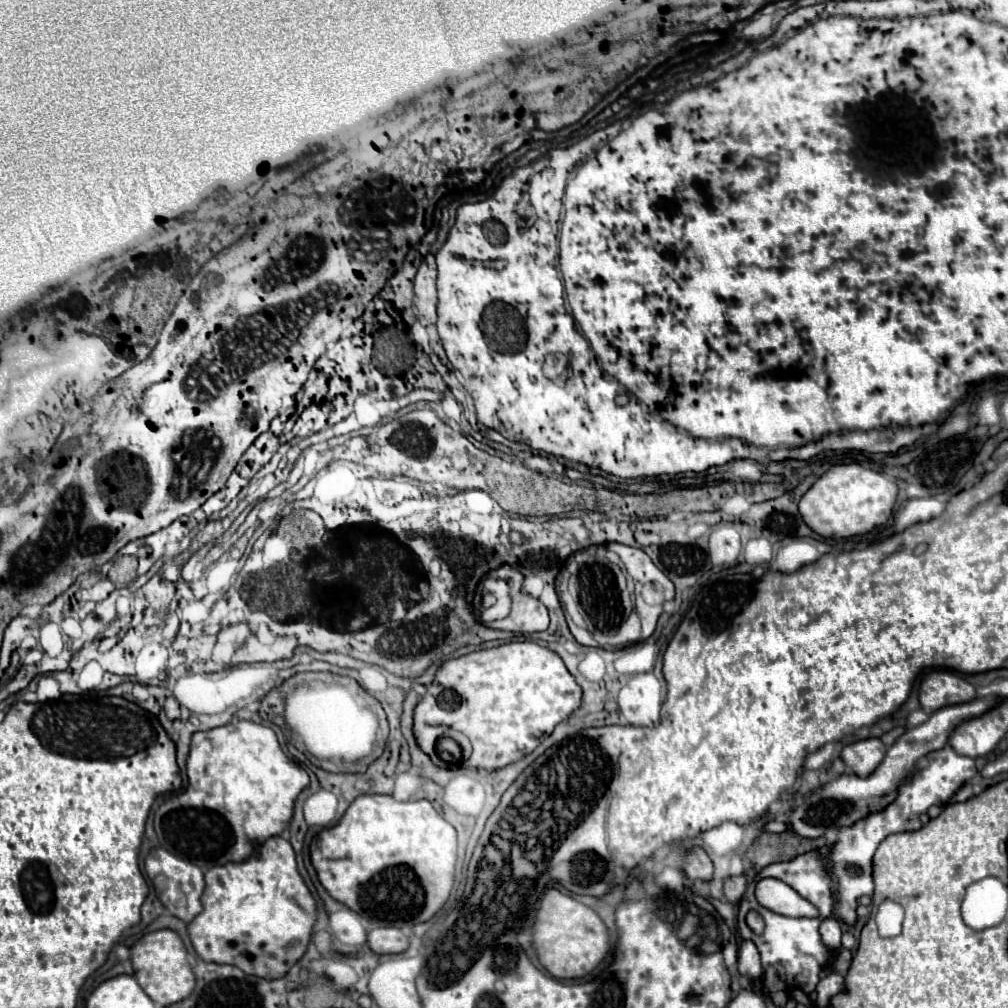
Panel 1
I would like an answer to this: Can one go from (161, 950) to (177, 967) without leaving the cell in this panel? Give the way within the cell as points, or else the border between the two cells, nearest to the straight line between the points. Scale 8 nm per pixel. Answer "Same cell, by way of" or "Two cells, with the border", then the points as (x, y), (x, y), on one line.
Same cell, by way of (172, 958)

